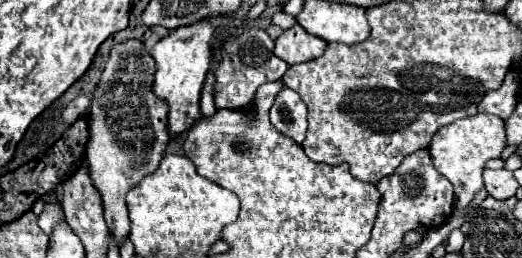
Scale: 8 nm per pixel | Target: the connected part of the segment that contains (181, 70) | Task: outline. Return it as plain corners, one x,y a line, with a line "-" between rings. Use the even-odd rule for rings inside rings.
210,19
192,23
188,27
178,27
164,39
160,39
150,51
158,63
158,71
154,75
154,93
170,105
168,127
172,135
186,131
200,117
200,91
212,63
210,41
214,37
214,31
216,29

